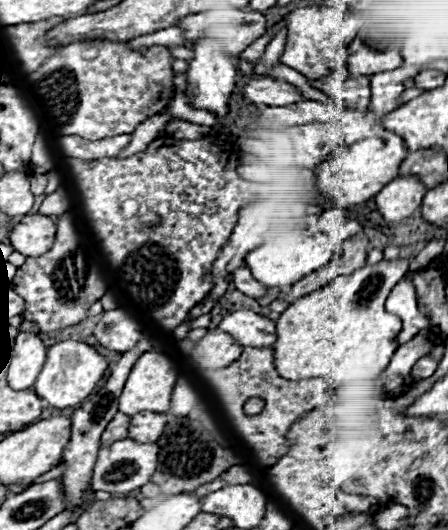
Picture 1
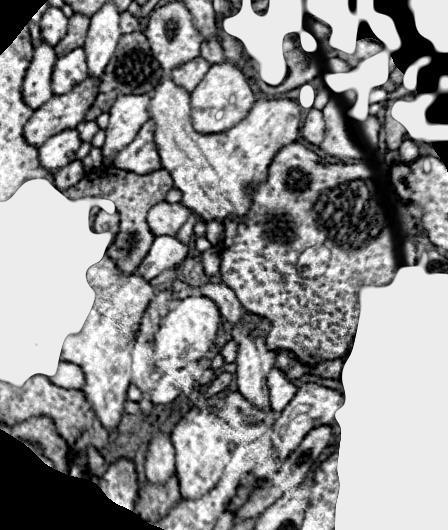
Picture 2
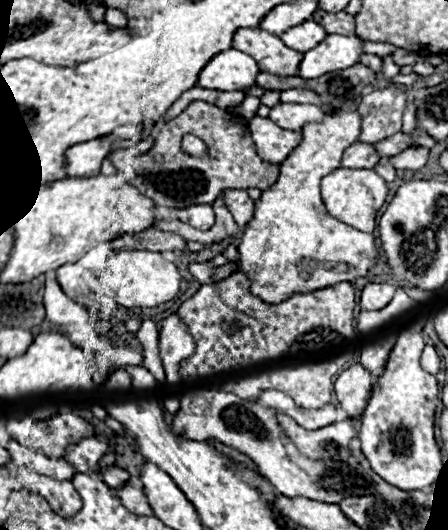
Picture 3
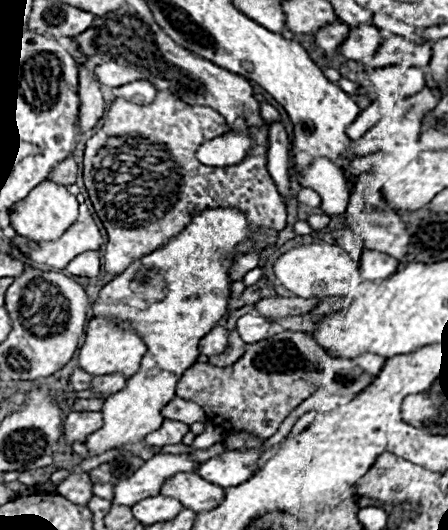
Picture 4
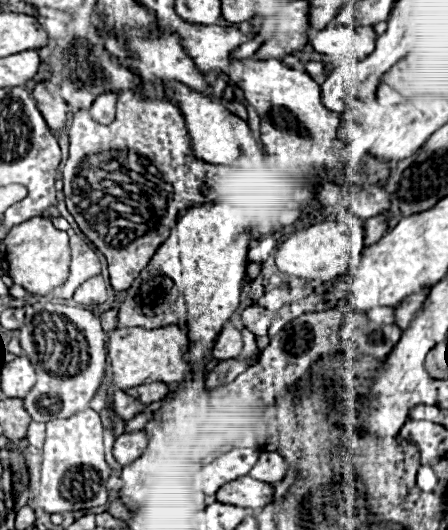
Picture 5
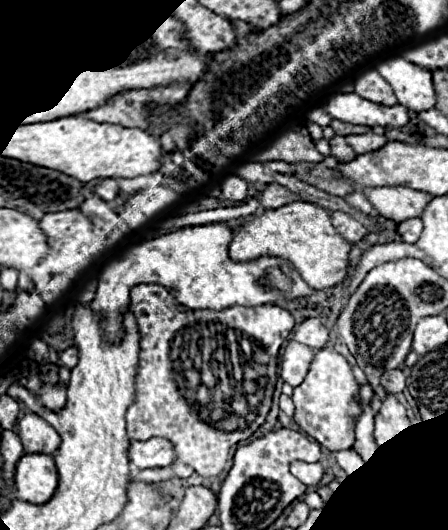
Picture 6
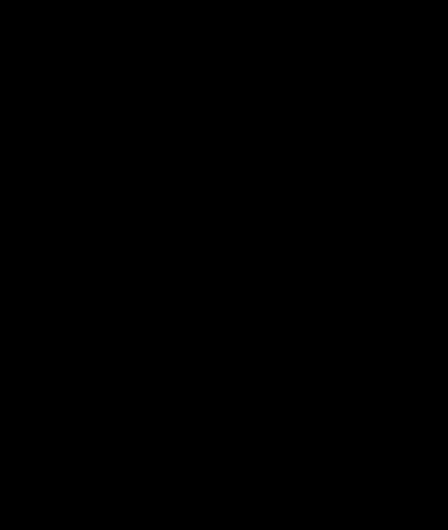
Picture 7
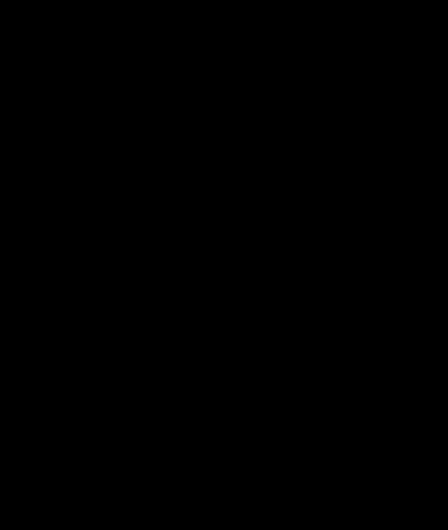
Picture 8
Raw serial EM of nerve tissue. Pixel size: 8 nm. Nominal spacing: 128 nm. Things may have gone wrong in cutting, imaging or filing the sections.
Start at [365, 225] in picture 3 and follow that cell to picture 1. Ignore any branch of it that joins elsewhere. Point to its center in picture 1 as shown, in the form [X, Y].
[152, 377]

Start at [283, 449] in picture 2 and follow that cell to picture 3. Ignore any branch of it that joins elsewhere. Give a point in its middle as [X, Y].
[237, 504]

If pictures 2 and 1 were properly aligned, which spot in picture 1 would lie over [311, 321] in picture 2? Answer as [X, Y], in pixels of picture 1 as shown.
[201, 178]

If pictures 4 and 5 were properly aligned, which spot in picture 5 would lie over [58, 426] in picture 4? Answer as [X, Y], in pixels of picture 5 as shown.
[99, 460]

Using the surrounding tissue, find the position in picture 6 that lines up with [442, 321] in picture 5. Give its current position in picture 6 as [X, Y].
[137, 80]

